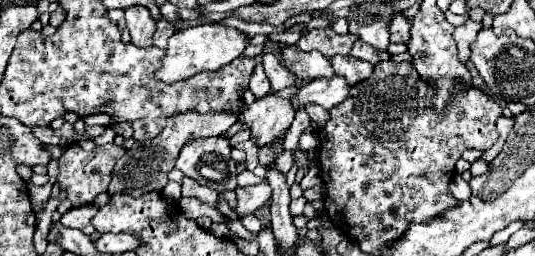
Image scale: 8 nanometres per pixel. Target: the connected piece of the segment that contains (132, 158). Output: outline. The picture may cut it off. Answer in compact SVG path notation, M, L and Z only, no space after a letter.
M184 112L174 114L168 118L168 126L152 140L148 142L134 142L134 146L116 162L112 184L108 188L108 196L112 194L134 194L142 196L148 192L158 192L168 182L168 172L174 168L174 162L182 150L184 144L188 144L192 138L208 138L208 136L220 136L224 134L232 124L236 122L236 114L196 114L196 112Z

